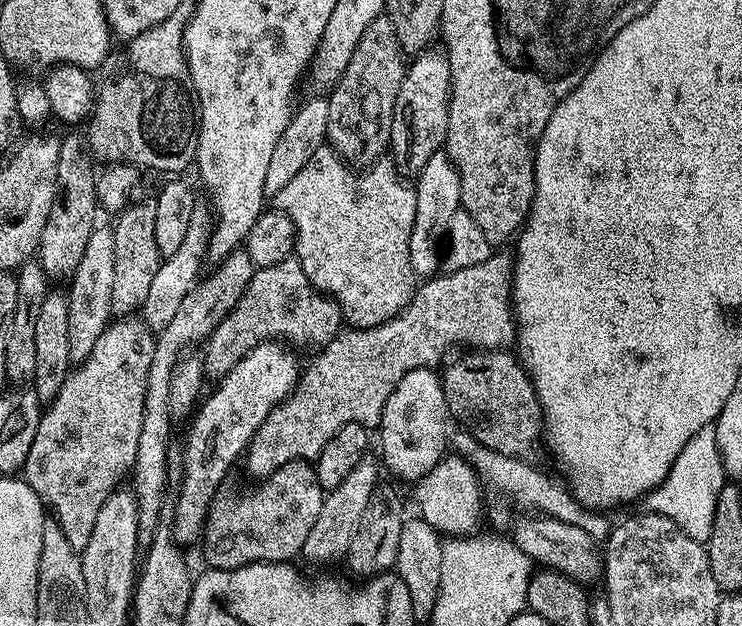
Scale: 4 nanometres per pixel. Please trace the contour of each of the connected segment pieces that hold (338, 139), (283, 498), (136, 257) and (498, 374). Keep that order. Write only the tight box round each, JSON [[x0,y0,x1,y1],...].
[[326,14,406,166],[202,458,326,568],[112,203,161,314],[442,350,542,457]]

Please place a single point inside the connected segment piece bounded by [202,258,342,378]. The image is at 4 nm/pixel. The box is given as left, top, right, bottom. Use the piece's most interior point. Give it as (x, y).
(279, 300)

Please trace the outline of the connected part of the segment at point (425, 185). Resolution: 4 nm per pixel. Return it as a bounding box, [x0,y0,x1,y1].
[410,151,460,278]

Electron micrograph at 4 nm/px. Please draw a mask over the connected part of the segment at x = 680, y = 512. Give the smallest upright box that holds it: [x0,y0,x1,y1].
[647,426,726,542]

